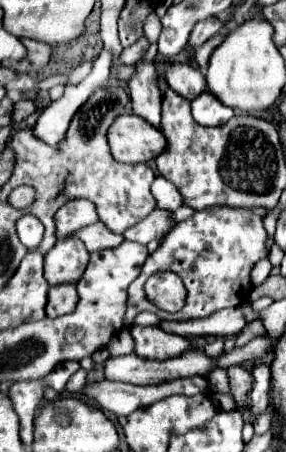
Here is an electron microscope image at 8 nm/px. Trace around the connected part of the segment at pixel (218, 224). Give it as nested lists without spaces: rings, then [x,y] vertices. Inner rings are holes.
[[[209,207],[201,209],[185,221],[179,221],[161,245],[147,257],[141,275],[129,287],[129,301],[125,313],[125,329],[131,329],[135,317],[143,311],[157,313],[165,321],[183,321],[183,319],[199,319],[215,313],[223,307],[239,307],[249,289],[249,271],[251,267],[267,257],[265,251],[267,231],[263,229],[263,221],[259,215],[247,209],[231,209],[231,207]],[[157,271],[173,271],[177,273],[187,287],[185,307],[177,313],[167,313],[157,309],[145,295],[145,281]]]

